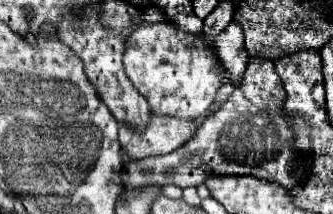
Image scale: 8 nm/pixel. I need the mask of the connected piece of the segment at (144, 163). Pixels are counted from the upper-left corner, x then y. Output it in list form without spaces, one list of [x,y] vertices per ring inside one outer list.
[[[260,56],[248,58],[246,70],[224,108],[210,114],[198,128],[194,138],[182,148],[164,156],[150,156],[126,162],[122,170],[124,188],[150,184],[174,184],[180,188],[188,188],[202,184],[204,178],[212,176],[214,172],[216,176],[254,176],[258,180],[282,184],[290,190],[298,182],[298,178],[292,174],[294,134],[292,126],[288,124],[290,120],[280,110],[282,102],[284,88],[272,60],[264,60]]]

